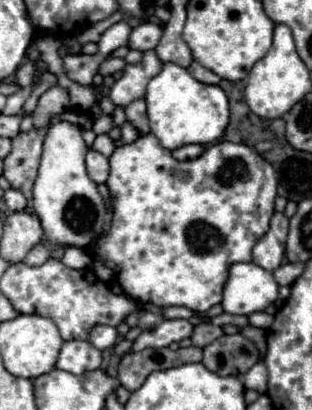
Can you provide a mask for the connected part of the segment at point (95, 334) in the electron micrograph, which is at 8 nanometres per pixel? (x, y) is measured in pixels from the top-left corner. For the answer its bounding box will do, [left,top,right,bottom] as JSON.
[87,325,117,349]

